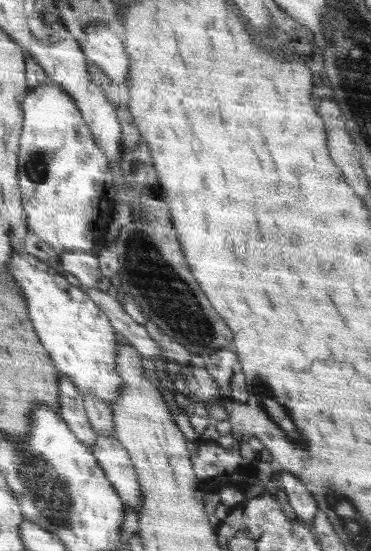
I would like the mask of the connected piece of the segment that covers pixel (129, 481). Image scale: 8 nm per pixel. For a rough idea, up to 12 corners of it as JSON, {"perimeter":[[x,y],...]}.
{"perimeter":[[117,436],[93,448],[125,504],[145,504],[139,471]]}

